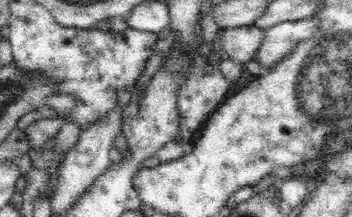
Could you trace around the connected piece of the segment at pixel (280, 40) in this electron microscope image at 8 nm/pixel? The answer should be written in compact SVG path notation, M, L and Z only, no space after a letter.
M315 17L297 21L286 21L266 29L266 34L255 54L254 59L261 65L273 67L287 59L294 47L311 39L311 36L320 28L320 19Z

